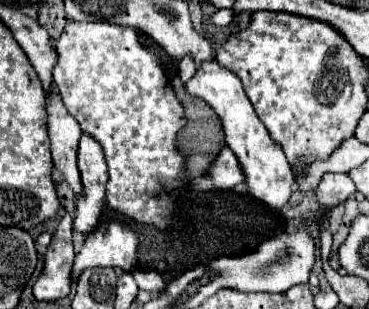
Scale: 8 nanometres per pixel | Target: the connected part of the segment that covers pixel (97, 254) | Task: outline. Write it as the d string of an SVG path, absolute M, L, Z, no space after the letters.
M118 221L100 223L76 255L72 281L76 283L80 273L92 267L122 267L124 271L132 271L136 265L136 247L138 237L132 229Z

